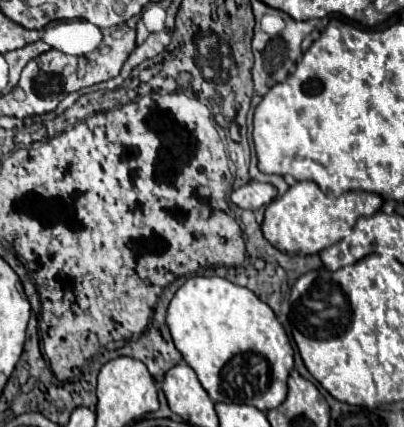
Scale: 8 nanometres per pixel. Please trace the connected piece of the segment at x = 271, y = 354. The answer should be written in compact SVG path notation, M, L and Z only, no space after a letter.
M190 277L172 297L166 315L176 349L184 361L196 371L202 387L210 399L222 403L246 403L260 411L278 407L286 397L286 379L294 367L294 351L284 327L278 323L274 311L260 301L250 289L240 287L222 277Z

